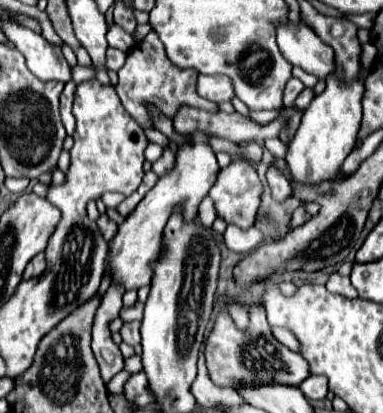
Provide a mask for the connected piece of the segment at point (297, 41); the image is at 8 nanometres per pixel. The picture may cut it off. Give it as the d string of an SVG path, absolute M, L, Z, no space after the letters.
M280 24L276 30L278 46L282 54L294 66L326 80L332 72L336 72L336 58L328 44L324 44L306 24Z

